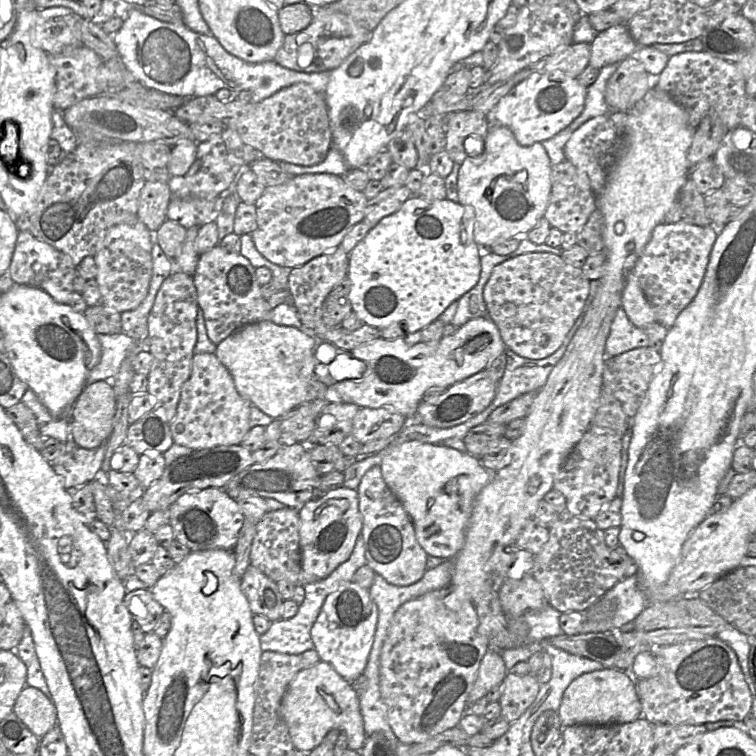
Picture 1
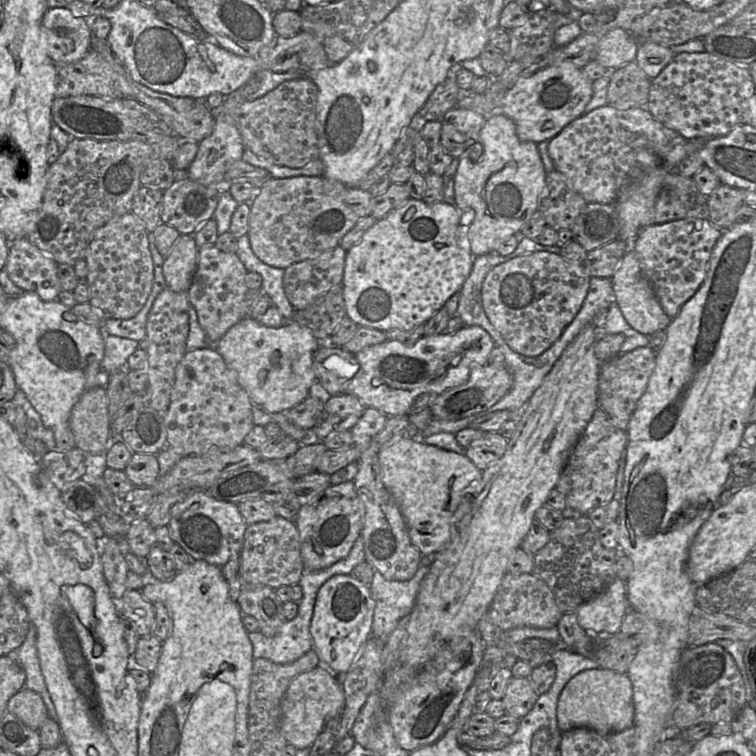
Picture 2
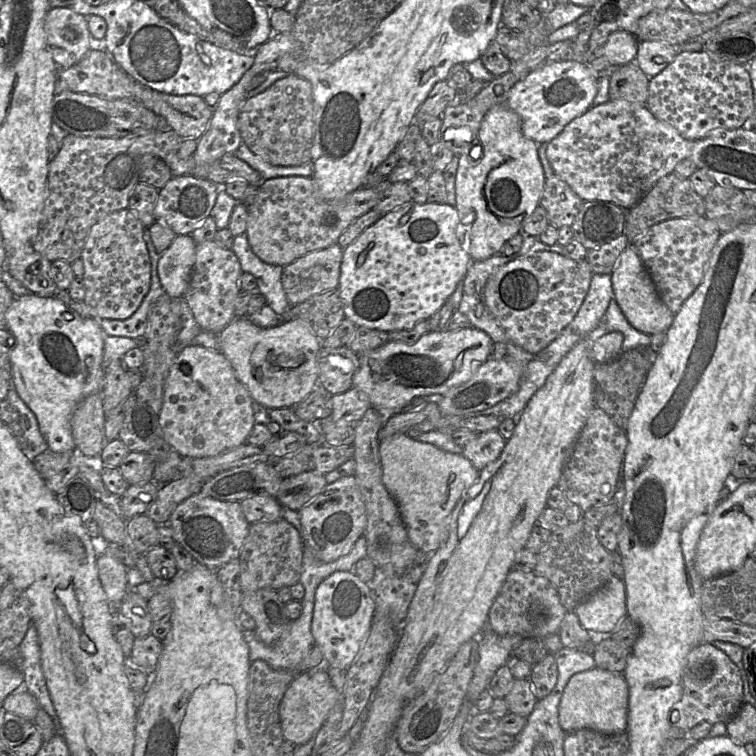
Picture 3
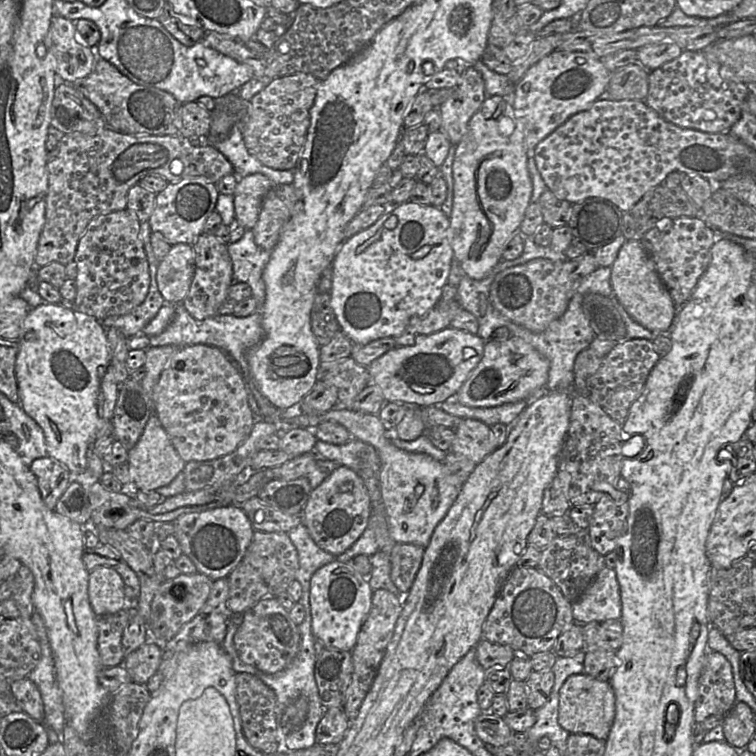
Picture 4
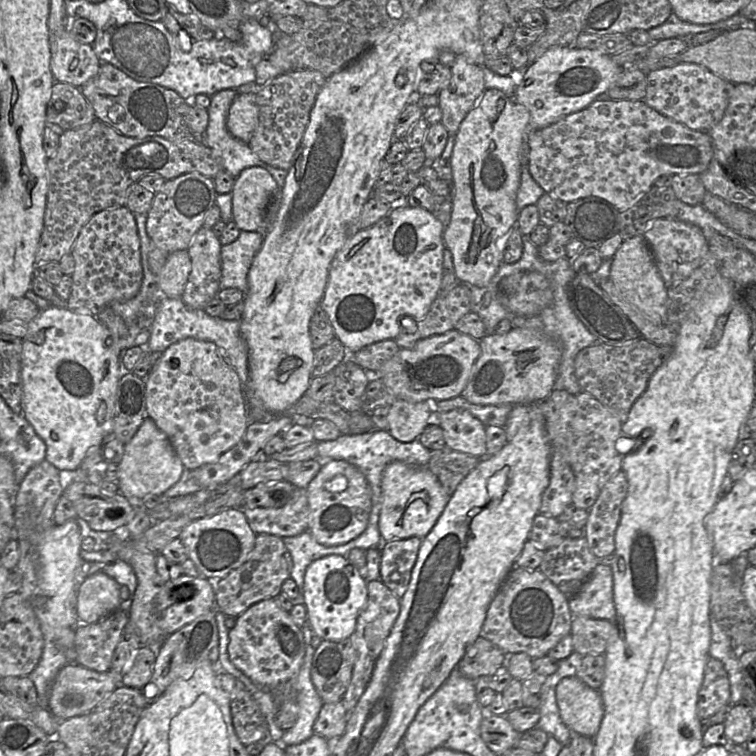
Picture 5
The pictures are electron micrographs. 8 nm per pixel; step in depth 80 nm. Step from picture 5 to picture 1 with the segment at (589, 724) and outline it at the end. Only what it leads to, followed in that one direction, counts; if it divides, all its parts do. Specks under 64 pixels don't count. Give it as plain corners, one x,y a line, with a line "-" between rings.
603,668
573,680
563,694
558,713
563,728
578,724
623,724
643,717
635,679
630,672
617,668

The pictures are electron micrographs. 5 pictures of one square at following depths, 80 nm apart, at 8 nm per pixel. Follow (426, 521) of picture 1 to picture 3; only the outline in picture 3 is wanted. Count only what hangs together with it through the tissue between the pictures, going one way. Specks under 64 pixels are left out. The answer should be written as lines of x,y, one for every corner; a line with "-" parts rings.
404,433
381,439
378,451
382,482
398,506
410,542
417,550
433,553
448,539
448,516
480,471
465,456
442,451

